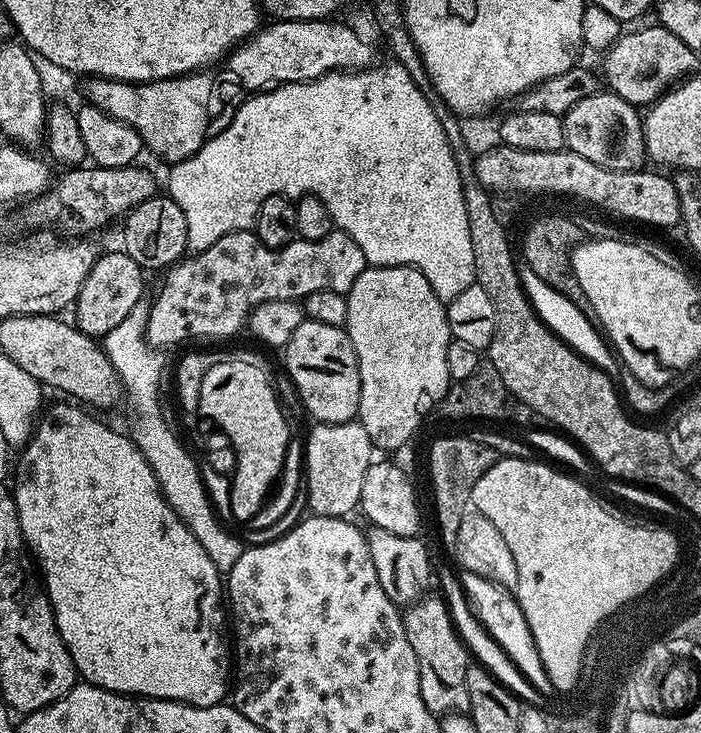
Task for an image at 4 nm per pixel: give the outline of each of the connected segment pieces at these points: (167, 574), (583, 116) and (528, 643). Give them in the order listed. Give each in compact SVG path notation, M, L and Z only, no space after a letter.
M67 403L54 405L48 413L44 412L39 417L30 443L19 453L20 466L17 470L15 467L14 476L20 481L17 482L16 488L14 484L14 499L24 543L38 561L42 583L48 593L48 600L52 603L52 613L60 637L77 673L89 684L97 684L99 688L123 692L130 696L143 696L153 700L177 700L179 704L193 704L196 708L209 708L215 704L225 703L230 692L230 644L229 641L228 644L224 641L226 600L222 595L221 572L202 548L202 543L180 520L175 510L165 506L163 493L156 490L158 485L155 473L130 436L123 431L120 433L107 428L102 421L92 417L95 415L91 411L75 403Z
M599 90L583 98L562 117L567 151L582 154L589 162L615 172L635 172L646 164L644 125L637 105L624 101L611 90Z
M461 571L459 579L467 592L469 601L478 613L479 620L487 628L493 639L508 652L508 656L517 665L522 675L533 684L537 691L543 694L551 693L553 691L552 682L540 661L532 631L522 614L520 603L516 600L515 595L502 585L495 584L492 580L482 578L473 572Z

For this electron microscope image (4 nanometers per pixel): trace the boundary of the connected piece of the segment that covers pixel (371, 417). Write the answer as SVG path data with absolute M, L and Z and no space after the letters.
M407 264L402 266L390 266L389 268L377 268L375 266L365 267L364 273L357 278L354 286L346 294L348 301L348 313L346 314L346 331L350 342L356 351L358 358L358 366L360 367L360 411L358 413L358 423L364 427L366 434L370 438L370 442L377 449L388 448L395 450L398 446L409 443L413 438L412 435L420 428L420 423L424 420L424 415L431 410L432 407L439 405L443 401L445 394L448 393L450 381L448 371L446 370L446 350L453 340L452 331L448 325L448 309L445 301L438 298L438 294L434 294L434 290L430 286L430 282L419 272L417 268L413 268Z

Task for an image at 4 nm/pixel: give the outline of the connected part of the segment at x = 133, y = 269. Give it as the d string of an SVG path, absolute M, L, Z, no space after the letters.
M108 252L93 261L87 278L76 298L74 323L80 332L93 338L103 338L118 323L126 318L130 310L141 301L144 288L144 270L127 252Z

